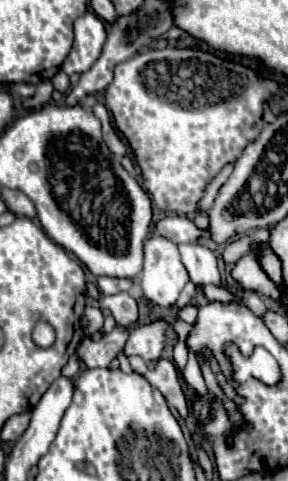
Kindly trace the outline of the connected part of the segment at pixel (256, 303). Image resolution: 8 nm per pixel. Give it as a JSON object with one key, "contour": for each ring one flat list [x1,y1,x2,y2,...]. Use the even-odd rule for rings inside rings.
{"contour":[[242,292,240,298,244,300,244,304,246,304,256,316,264,316,266,304,264,304,264,300,262,300,258,294,254,294,254,292]]}

